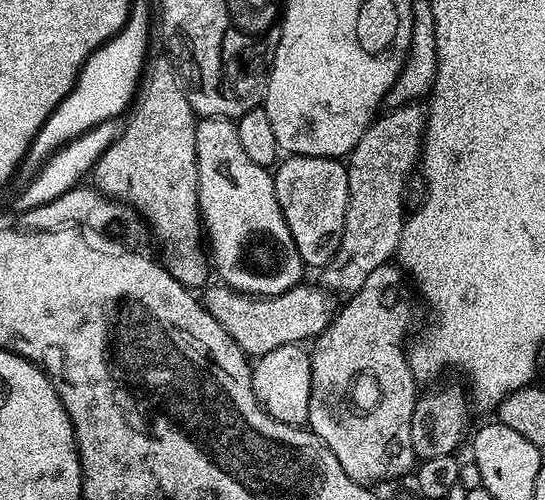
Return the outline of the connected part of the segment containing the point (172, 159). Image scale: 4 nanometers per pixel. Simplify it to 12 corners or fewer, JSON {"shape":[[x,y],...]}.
{"shape":[[149,58],[123,133],[94,166],[183,287],[209,282],[197,118]]}

